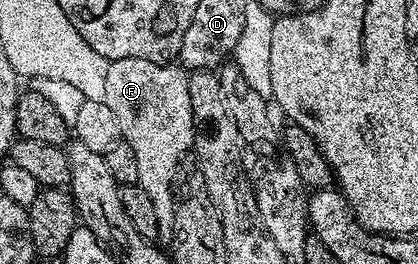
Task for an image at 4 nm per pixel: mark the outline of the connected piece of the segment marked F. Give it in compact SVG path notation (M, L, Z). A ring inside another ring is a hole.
M116 59L110 62L108 75L105 78L104 101L112 107L116 119L120 122L122 141L139 151L136 168L140 170L138 176L139 187L148 194L156 214L157 240L169 243L174 238L174 165L182 161L185 153L189 154L194 147L194 120L192 119L192 99L188 99L188 73L185 68L174 63L149 61L148 59Z

